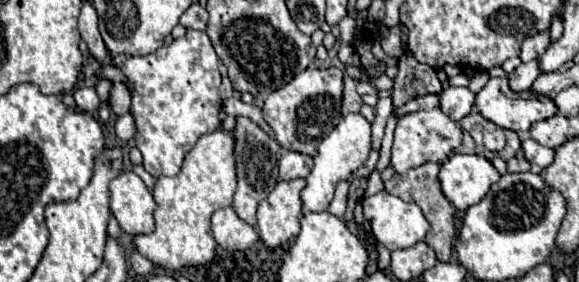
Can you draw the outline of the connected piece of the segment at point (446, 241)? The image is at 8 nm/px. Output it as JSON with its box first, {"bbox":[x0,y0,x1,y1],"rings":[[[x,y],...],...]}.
{"bbox":[385,163,455,261],"rings":[[[425,163],[421,167],[415,167],[415,169],[409,169],[407,173],[401,173],[401,175],[393,175],[389,181],[385,181],[385,191],[403,199],[403,201],[413,201],[421,207],[425,219],[429,221],[431,229],[427,231],[425,235],[425,243],[435,251],[437,255],[437,261],[449,261],[451,257],[451,241],[453,241],[453,235],[455,235],[455,221],[453,221],[453,215],[455,215],[455,209],[453,205],[445,199],[443,191],[441,191],[441,185],[439,185],[439,163]]]}

